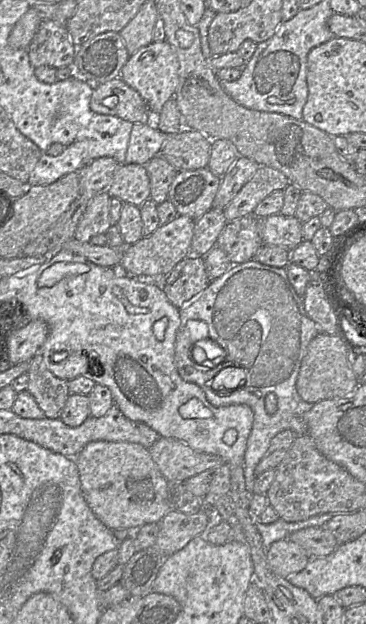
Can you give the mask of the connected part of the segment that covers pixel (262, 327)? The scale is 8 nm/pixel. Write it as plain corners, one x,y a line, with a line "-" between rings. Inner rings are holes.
254,259
241,264
233,264
225,274
212,280
193,301
180,308
180,317
181,325
175,343
175,362
180,376
185,381
200,386
207,400
216,407
245,404
253,410
254,421
244,458
245,484
252,498
256,479
255,468
267,452
275,435
283,430
291,430
296,437
307,434
304,413
309,411
315,403
308,403
300,397
296,389
296,381
308,345
319,334
319,328
307,315
303,297
297,294
290,283
286,268
265,265
-
202,339
211,339
222,347
223,362
226,362
226,367
242,367
247,370
244,385
231,392
217,392
211,387
206,376
209,367
202,366
192,359
193,345
-
269,393
277,396
277,411
274,414
268,414
265,410
265,398

